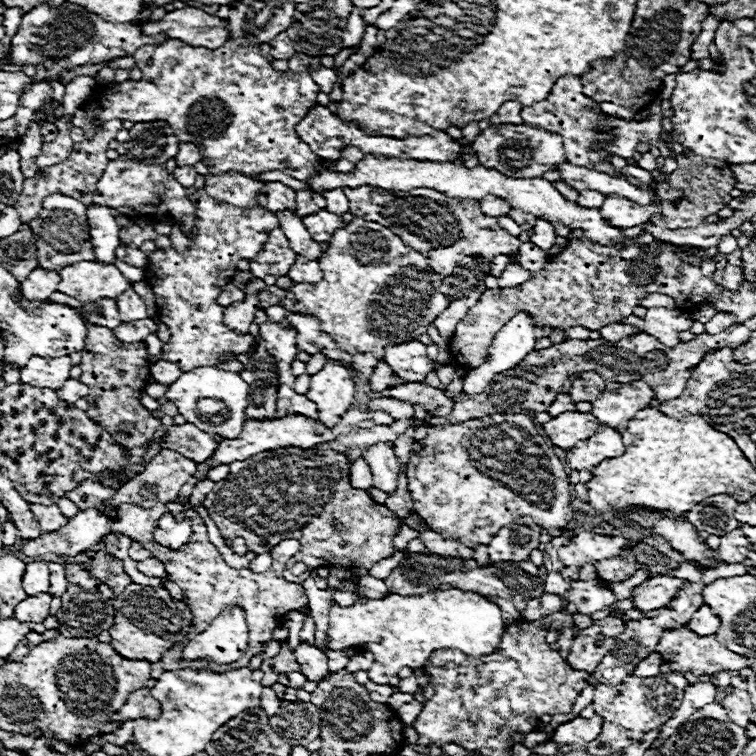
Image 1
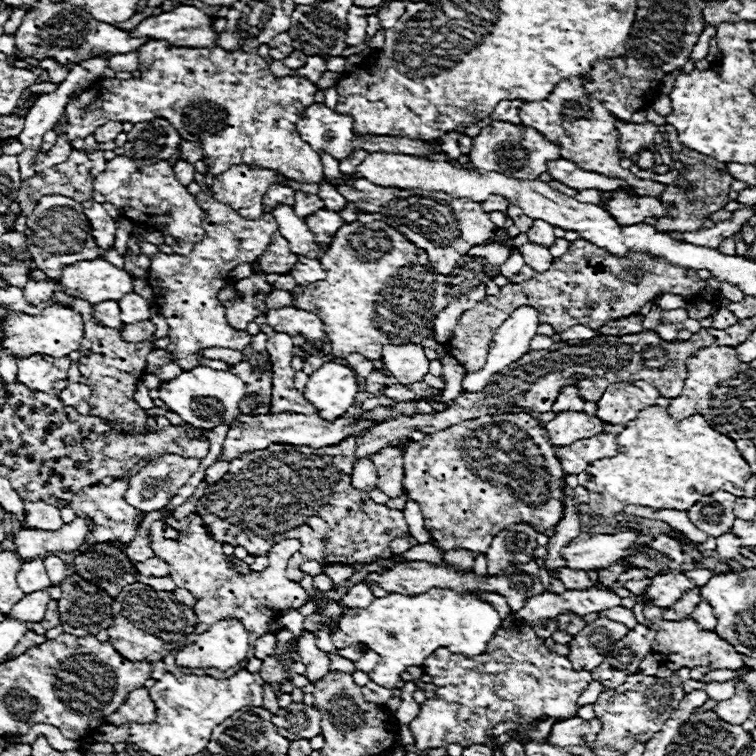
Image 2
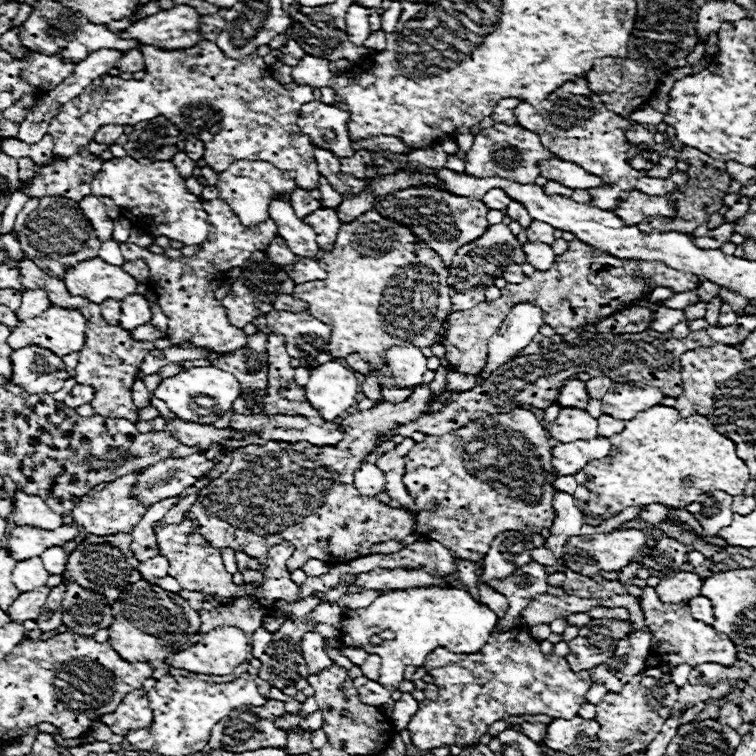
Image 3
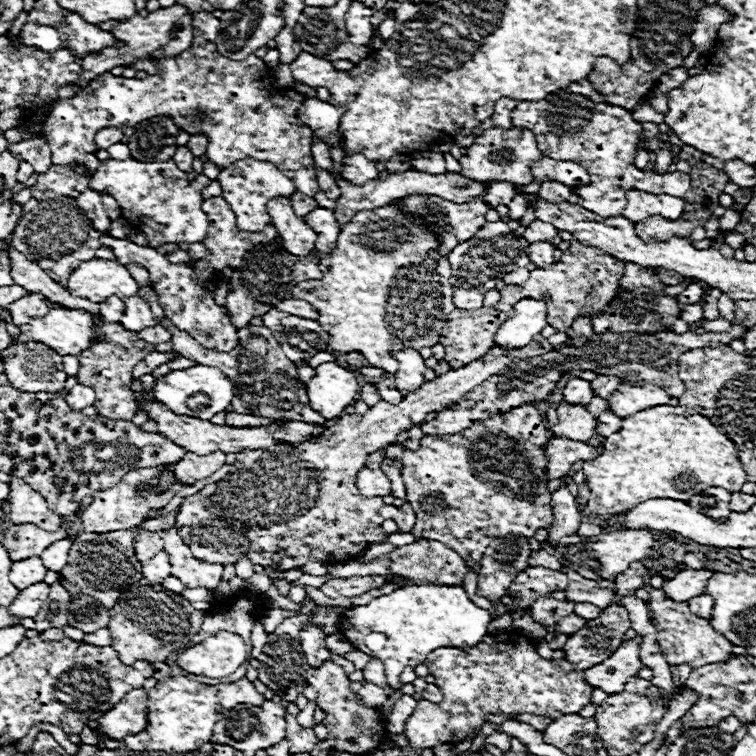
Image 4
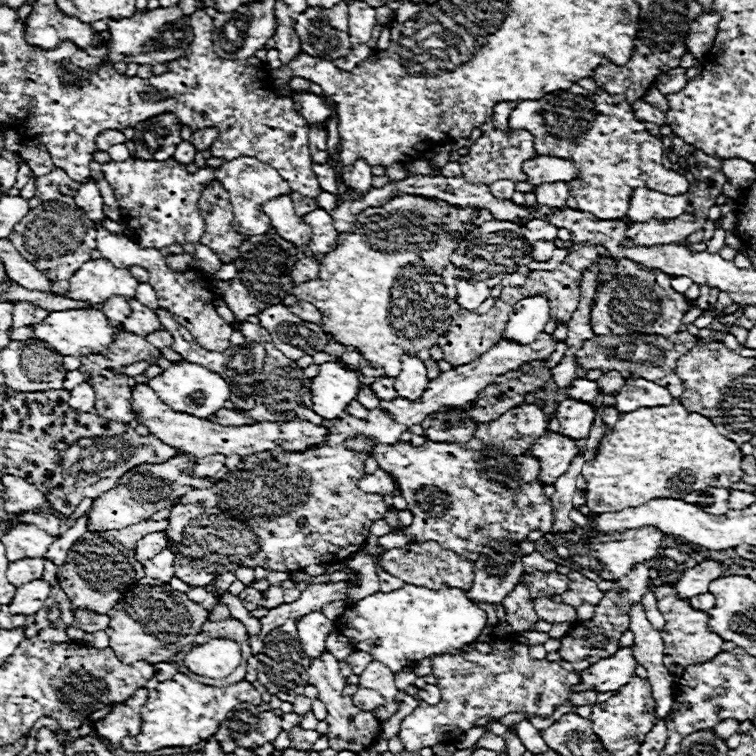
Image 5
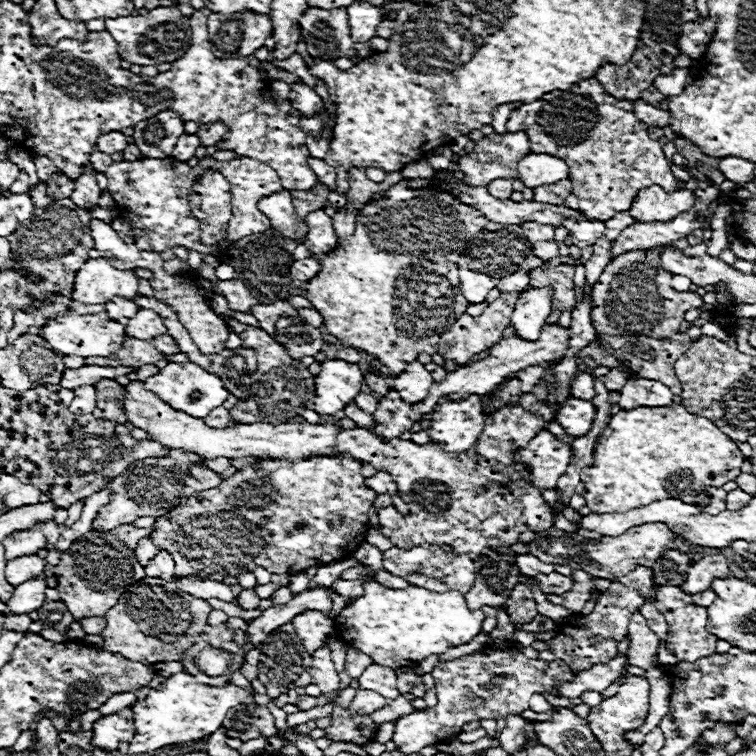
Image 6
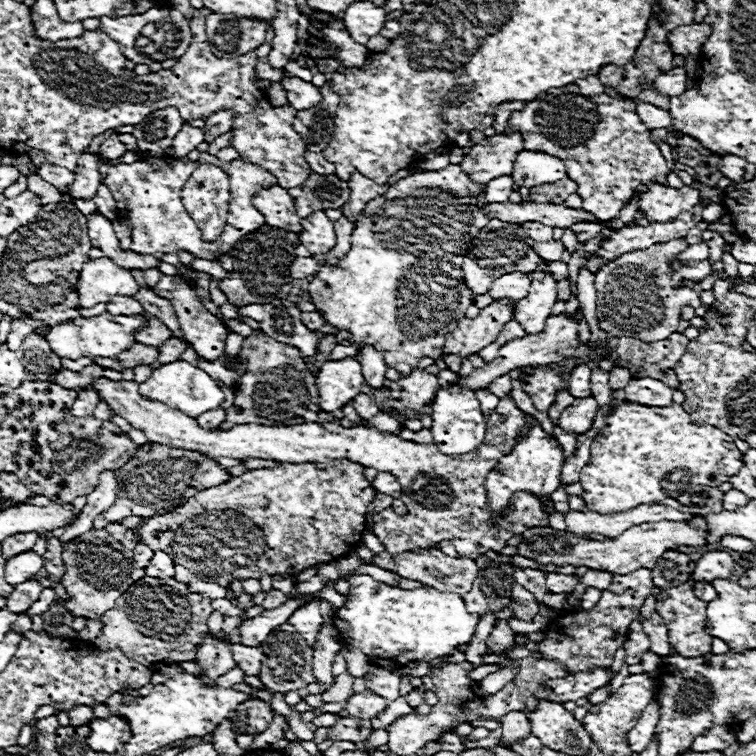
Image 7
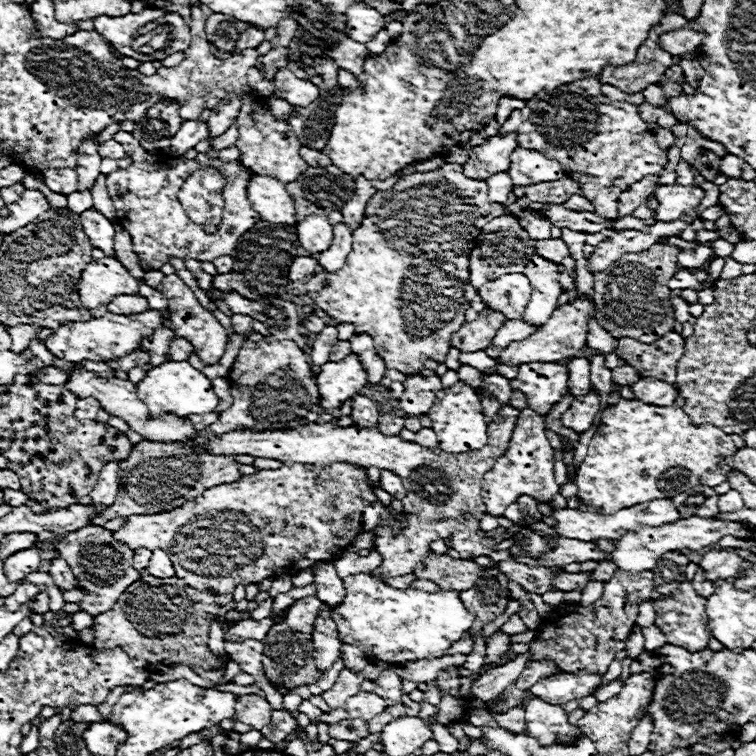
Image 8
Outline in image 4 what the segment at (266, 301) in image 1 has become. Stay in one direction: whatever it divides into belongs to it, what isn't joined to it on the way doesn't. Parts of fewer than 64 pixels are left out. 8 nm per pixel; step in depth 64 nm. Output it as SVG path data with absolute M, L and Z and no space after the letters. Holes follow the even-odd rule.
M282 300L276 304L280 310L286 310L286 312L292 312L292 314L298 314L298 316L304 316L304 318L310 318L310 320L318 320L318 310L308 304L308 302L302 302L302 300Z

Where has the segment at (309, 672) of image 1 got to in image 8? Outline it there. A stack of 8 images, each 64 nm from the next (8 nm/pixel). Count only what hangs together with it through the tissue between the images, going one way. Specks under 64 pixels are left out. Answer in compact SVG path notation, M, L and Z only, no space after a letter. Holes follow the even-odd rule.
M316 596L300 598L288 608L288 612L284 616L284 624L288 624L294 632L312 634L314 618L316 618L318 608L320 608L320 600Z

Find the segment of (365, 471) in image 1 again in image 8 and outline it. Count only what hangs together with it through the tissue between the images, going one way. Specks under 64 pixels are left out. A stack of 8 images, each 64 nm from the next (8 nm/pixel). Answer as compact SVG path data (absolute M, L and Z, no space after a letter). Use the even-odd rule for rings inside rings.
M382 470L380 486L382 486L388 494L392 494L394 498L398 498L398 500L402 500L402 498L408 494L406 488L404 488L404 484L402 484L402 480L398 478L398 474L392 474L390 470Z

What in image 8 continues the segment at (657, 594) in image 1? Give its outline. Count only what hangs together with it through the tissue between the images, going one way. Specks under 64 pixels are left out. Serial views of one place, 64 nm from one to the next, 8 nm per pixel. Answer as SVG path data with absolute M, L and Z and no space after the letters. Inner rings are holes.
M712 550L708 554L702 556L700 566L708 572L708 578L714 580L728 580L728 578L736 578L744 568L752 566L748 564L738 552L734 550Z

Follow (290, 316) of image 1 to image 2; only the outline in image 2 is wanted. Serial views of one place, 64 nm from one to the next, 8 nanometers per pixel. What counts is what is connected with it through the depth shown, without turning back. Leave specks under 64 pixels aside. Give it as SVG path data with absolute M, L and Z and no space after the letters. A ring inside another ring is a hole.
M278 308L268 310L266 318L268 326L272 326L276 332L286 332L292 336L292 356L306 358L330 354L330 340L318 316L298 308Z

